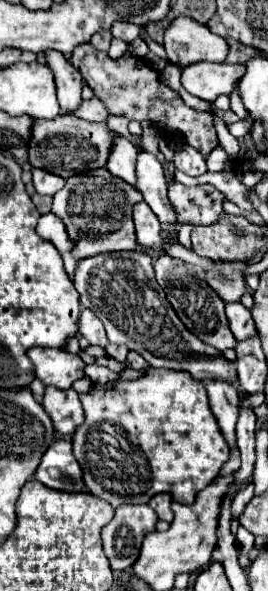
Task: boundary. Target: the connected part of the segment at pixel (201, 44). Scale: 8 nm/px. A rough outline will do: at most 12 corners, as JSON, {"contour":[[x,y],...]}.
{"contour":[[177,17],[165,29],[171,63],[225,61],[229,45],[207,25]]}

